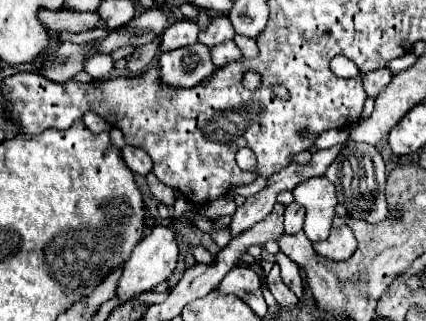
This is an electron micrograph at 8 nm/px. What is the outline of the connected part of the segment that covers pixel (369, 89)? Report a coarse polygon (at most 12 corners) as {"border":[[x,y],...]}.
{"border":[[375,69],[361,75],[367,97],[377,99],[391,81],[389,69]]}

